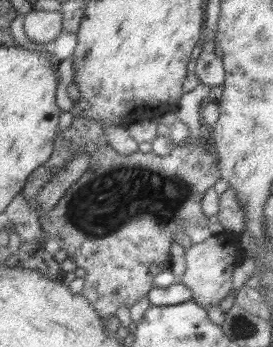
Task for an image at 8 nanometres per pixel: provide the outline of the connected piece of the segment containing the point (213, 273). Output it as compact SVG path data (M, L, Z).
M227 231L212 234L200 243L192 244L184 250L185 271L178 281L188 286L192 293L191 300L198 306L208 309L219 304L232 287L232 270L241 263L245 256L237 242L237 236Z

